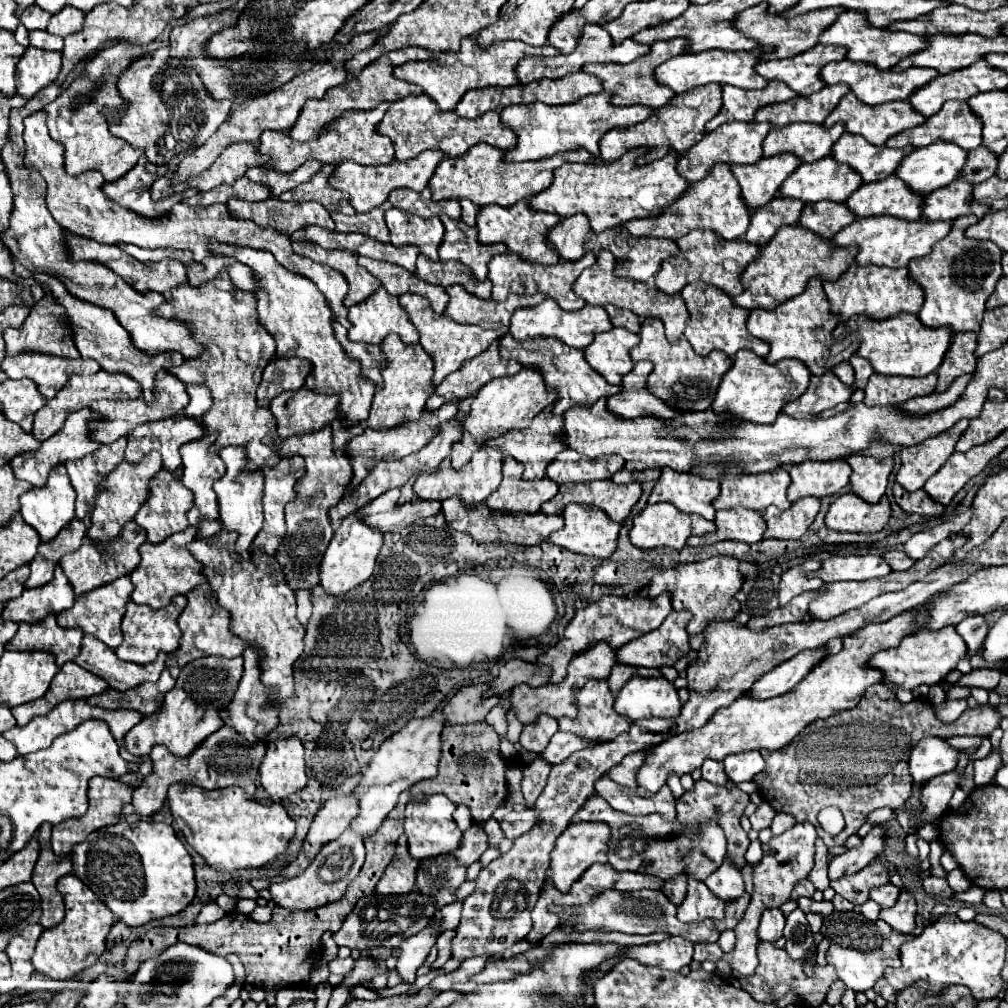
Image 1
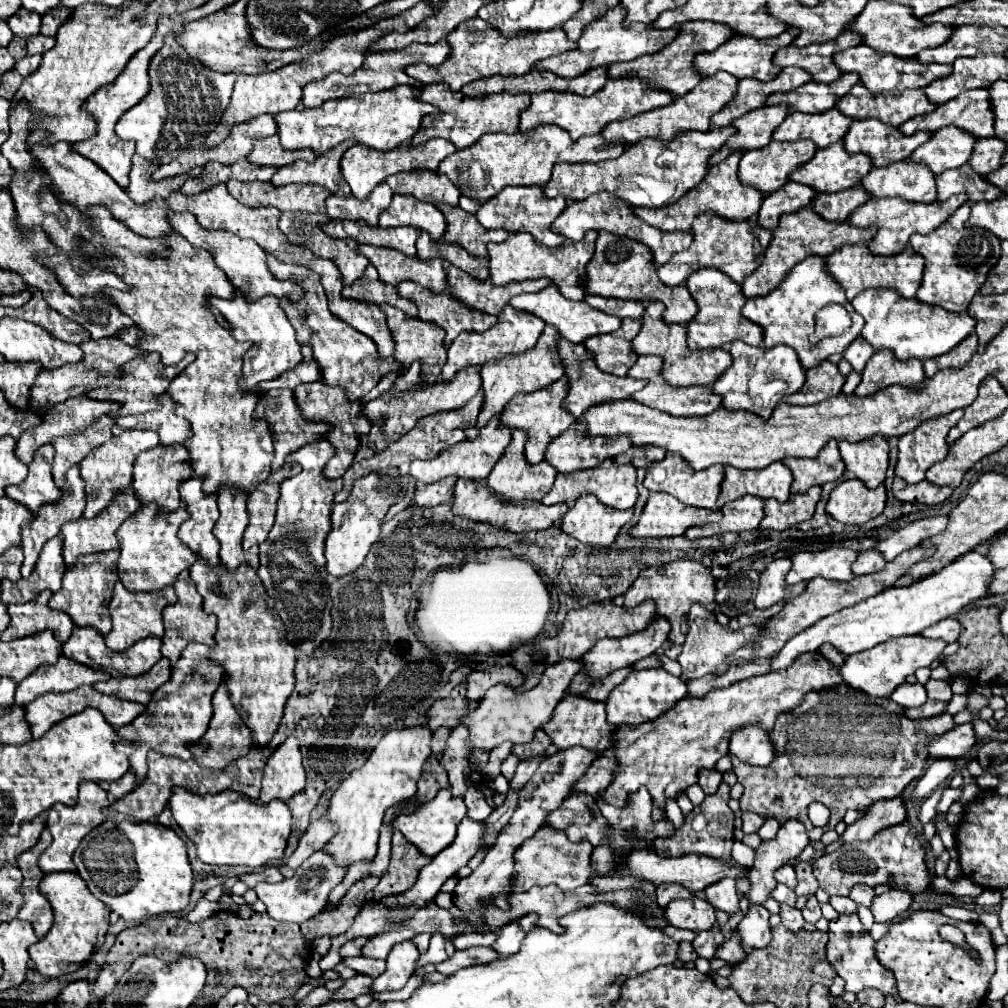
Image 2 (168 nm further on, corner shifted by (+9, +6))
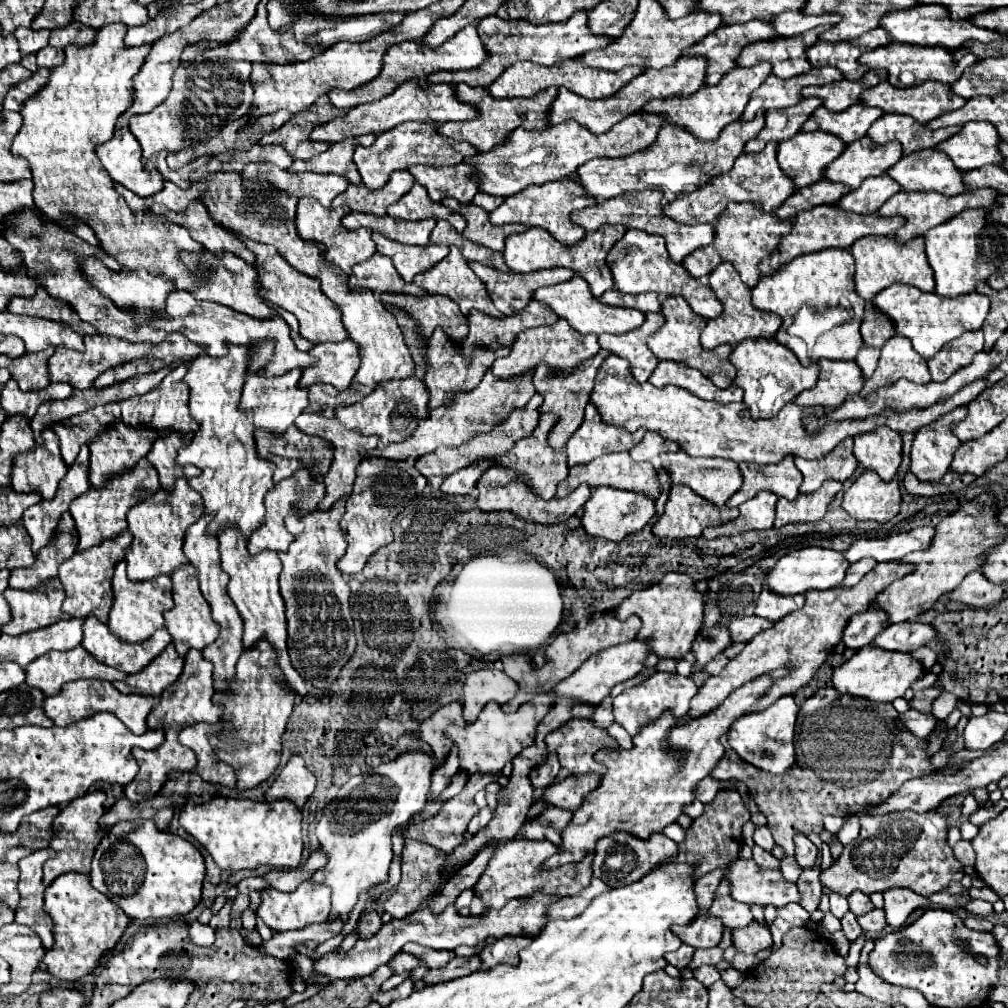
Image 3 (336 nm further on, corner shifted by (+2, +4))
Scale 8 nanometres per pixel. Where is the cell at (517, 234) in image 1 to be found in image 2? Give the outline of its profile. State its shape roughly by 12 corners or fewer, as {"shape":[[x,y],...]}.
{"shape":[[508,187],[478,209],[486,229],[528,231],[546,247],[564,235],[550,225],[564,197],[544,187]]}

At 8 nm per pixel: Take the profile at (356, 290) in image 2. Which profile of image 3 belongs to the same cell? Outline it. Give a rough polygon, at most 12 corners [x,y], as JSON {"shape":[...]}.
{"shape":[[375,253],[353,267],[357,287],[423,297],[405,283],[391,259]]}

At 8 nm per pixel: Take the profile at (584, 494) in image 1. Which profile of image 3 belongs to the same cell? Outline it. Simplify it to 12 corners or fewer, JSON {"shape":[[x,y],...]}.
{"shape":[[629,453],[575,465],[555,499],[581,483],[659,497],[651,463]]}

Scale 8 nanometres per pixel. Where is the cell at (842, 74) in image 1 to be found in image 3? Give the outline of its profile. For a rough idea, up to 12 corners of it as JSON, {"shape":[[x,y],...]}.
{"shape":[[889,43],[859,57],[887,83],[955,83],[977,60],[955,63],[945,47]]}

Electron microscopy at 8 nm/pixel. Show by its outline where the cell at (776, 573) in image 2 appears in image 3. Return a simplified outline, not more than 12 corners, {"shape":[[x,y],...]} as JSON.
{"shape":[[763,587],[755,615],[779,621],[803,607],[803,595]]}

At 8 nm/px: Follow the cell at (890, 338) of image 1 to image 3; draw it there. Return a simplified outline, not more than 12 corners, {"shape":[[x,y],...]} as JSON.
{"shape":[[911,285],[871,299],[925,359],[979,331],[989,299],[943,299]]}

